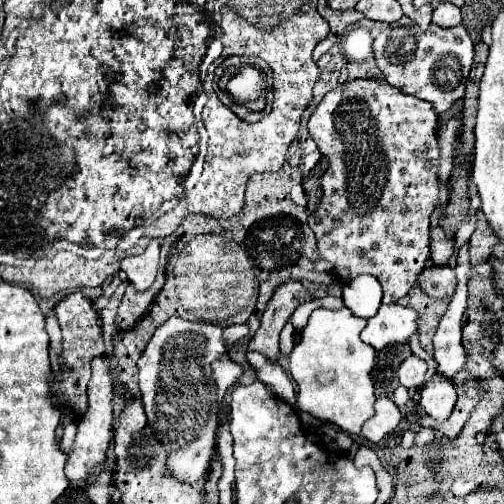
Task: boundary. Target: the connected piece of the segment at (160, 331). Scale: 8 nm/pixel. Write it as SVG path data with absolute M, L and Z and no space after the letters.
M170 317L154 331L142 357L138 359L138 383L148 425L168 451L166 471L172 473L172 477L178 477L178 481L198 483L208 475L220 411L210 363L224 351L226 345L222 343L220 325Z

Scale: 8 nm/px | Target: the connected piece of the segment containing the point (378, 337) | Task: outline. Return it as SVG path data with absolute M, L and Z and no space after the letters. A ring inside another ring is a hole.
M398 303L380 305L378 313L368 319L368 325L362 331L362 341L372 345L376 351L386 345L406 345L410 337L418 331L418 313L410 307Z

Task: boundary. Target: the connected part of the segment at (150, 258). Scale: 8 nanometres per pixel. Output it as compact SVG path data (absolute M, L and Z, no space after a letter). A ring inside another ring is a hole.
M152 239L144 249L144 253L136 257L126 257L120 261L120 269L126 273L134 289L144 291L154 283L156 269L158 269L158 255L160 255L160 243Z

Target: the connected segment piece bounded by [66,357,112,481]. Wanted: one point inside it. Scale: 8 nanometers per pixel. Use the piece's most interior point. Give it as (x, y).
(94, 432)

